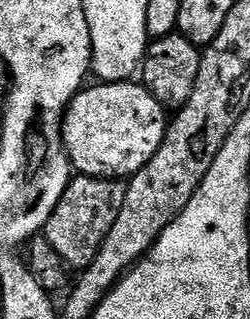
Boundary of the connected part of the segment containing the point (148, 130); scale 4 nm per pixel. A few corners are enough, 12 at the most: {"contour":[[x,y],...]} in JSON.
{"contour":[[141,82],[82,88],[69,163],[131,178],[163,146],[167,109]]}

